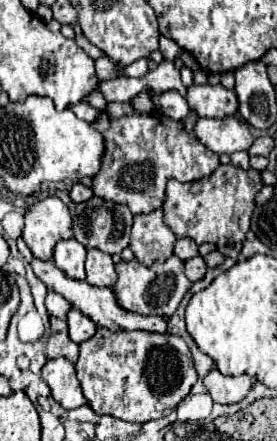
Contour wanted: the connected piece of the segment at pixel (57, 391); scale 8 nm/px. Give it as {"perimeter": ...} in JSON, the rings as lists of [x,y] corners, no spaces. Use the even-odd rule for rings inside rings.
{"perimeter":[[[60,357],[46,361],[46,365],[42,367],[42,379],[48,383],[54,401],[64,409],[76,409],[86,403],[86,399],[82,401],[84,395],[76,379],[74,365],[68,359]]]}

